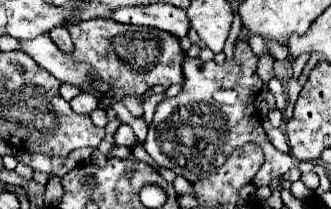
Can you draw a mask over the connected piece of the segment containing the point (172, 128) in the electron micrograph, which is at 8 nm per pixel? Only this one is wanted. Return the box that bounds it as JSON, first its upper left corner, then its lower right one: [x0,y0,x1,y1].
[143,44,293,188]

